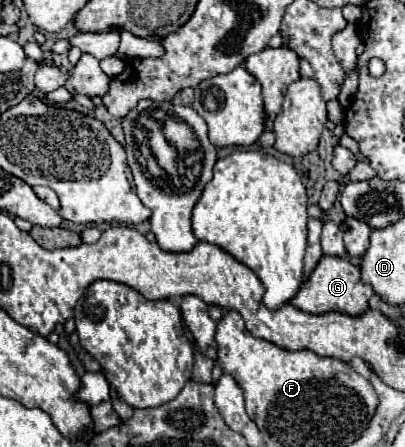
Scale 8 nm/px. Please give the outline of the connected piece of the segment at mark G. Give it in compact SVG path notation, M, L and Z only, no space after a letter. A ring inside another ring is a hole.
M326 255L320 259L320 263L316 265L310 279L302 283L298 295L290 303L306 313L340 311L340 313L356 317L356 315L362 315L368 311L368 301L372 295L374 295L372 287L368 283L362 283L362 279L360 279L360 267L352 265L348 259Z

